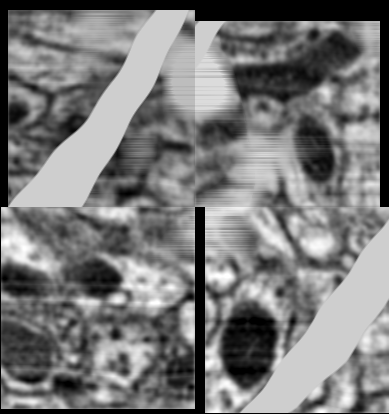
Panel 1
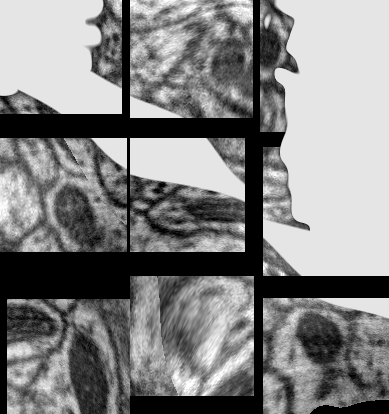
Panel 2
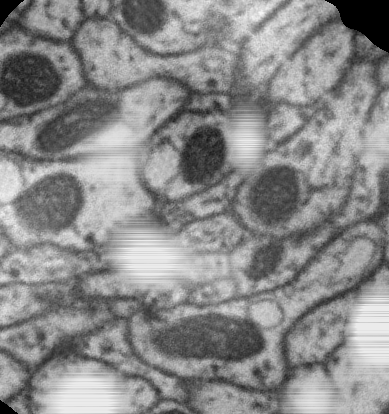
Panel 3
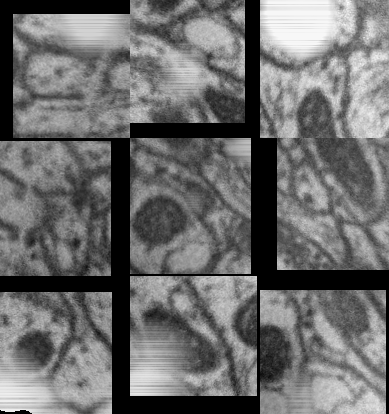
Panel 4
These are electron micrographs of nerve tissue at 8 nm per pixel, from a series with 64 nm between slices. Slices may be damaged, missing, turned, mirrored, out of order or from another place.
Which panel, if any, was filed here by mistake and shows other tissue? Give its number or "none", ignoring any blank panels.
none

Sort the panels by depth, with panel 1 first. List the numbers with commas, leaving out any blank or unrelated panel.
1, 2, 4, 3

